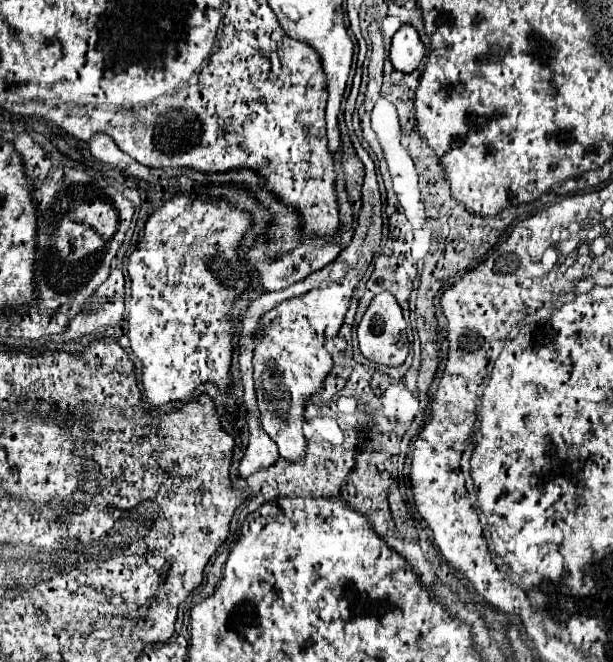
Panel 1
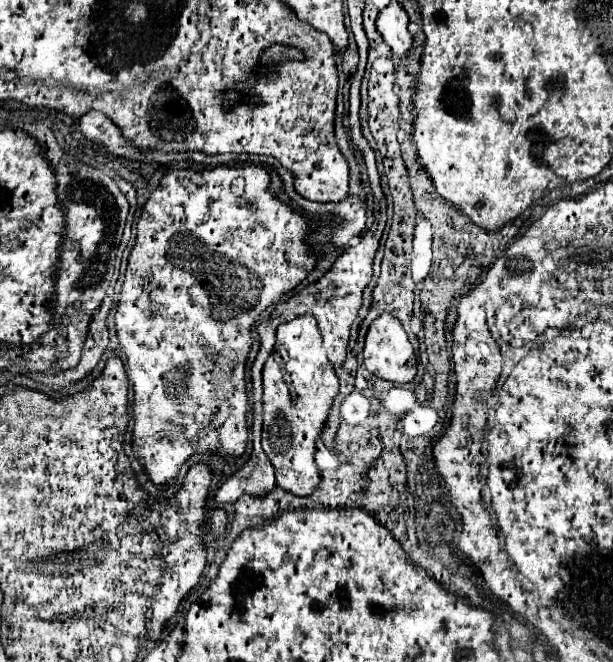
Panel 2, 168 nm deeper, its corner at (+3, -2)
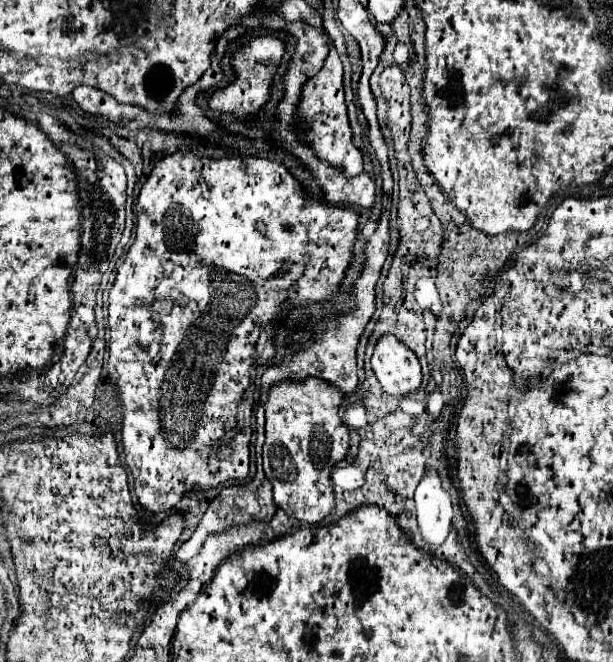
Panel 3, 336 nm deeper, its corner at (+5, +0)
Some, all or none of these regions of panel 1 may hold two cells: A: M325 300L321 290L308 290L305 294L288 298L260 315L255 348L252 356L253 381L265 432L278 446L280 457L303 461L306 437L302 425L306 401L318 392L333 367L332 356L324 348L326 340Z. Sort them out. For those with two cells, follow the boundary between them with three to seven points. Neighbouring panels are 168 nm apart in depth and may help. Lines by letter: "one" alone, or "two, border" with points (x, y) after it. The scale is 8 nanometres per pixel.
A: one

